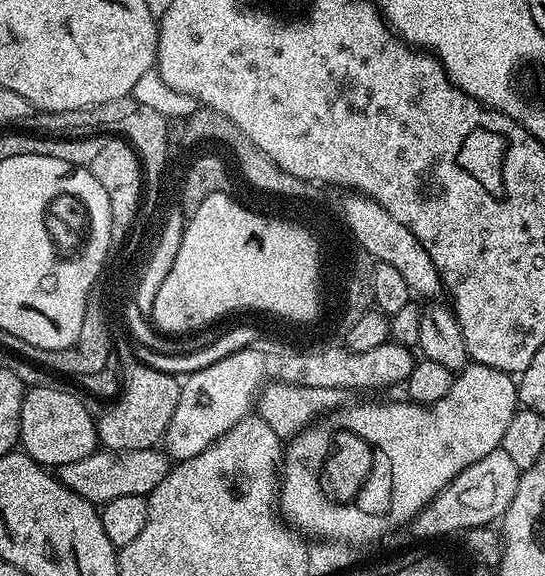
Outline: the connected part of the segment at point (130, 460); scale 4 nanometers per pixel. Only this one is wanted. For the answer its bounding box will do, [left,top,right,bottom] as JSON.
[56,447,172,505]

